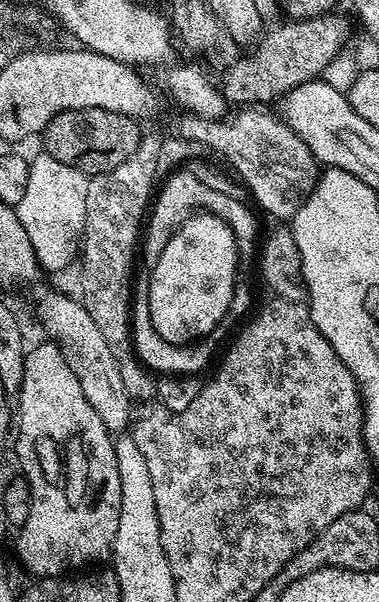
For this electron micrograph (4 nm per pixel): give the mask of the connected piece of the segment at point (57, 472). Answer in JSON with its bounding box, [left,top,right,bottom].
[16,340,122,579]

